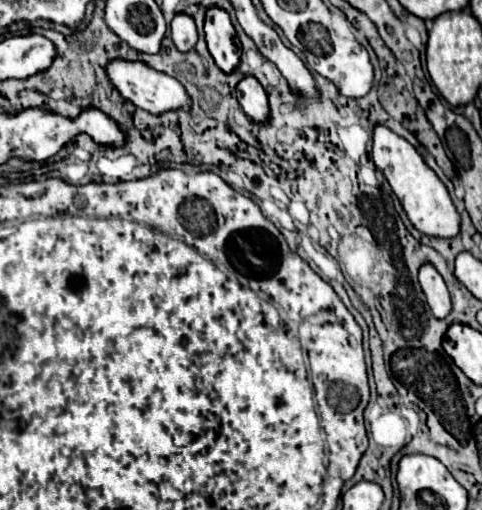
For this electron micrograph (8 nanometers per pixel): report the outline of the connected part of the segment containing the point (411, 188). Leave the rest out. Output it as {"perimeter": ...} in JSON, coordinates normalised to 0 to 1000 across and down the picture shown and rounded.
{"perimeter":[[[805,249],[776,253],[776,320],[805,351],[817,382],[830,390],[851,437],[880,461],[938,469],[954,457],[954,422],[929,382],[925,363],[909,343],[880,320],[876,304],[830,265],[813,261]]]}

